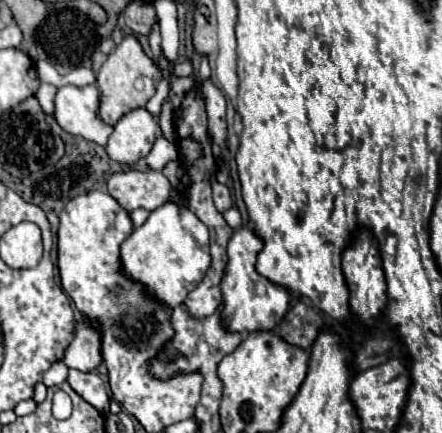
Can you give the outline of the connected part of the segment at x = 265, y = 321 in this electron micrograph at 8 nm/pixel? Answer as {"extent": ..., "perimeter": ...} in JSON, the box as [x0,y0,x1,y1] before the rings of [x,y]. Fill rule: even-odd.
{"extent":[222,227,290,333],"perimeter":[[[250,227],[238,229],[228,243],[228,267],[226,267],[226,275],[222,279],[222,297],[224,297],[222,299],[224,301],[224,311],[222,313],[226,317],[224,319],[226,329],[230,329],[230,331],[252,333],[256,329],[274,329],[282,321],[284,311],[290,305],[288,289],[268,281],[254,267],[256,265],[256,255],[262,251],[262,245],[264,245],[264,241]],[[260,283],[262,283],[262,295],[256,293],[256,287]]]}

